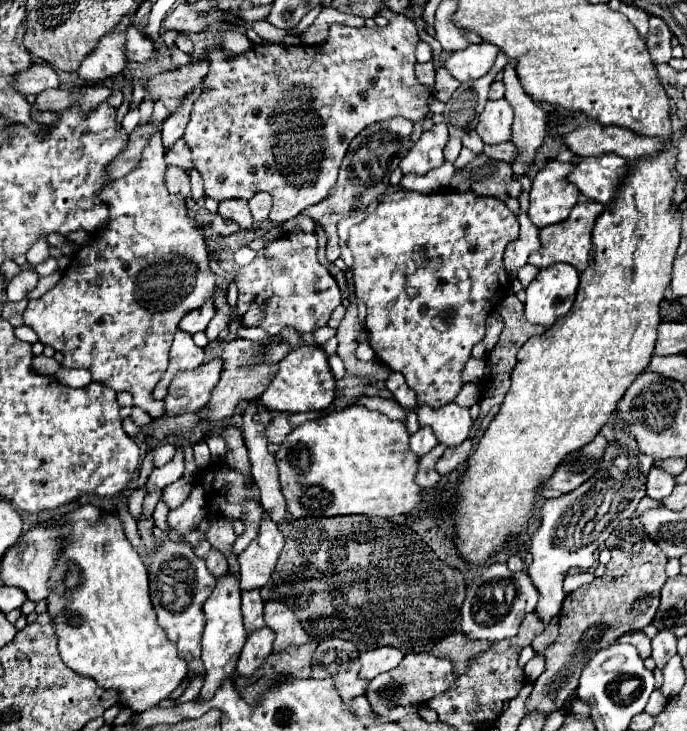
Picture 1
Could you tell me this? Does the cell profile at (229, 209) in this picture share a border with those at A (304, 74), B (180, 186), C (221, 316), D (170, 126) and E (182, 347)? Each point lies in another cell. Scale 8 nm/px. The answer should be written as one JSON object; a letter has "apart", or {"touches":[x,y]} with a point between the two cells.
{"A":{"touches":[234,198]},"B":"apart","C":"apart","D":"apart","E":"apart"}

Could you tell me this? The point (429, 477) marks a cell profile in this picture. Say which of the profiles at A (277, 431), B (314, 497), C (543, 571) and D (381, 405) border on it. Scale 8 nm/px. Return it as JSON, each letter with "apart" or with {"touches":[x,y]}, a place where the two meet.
{"A":"apart","B":{"touches":[416,475]},"C":"apart","D":"apart"}

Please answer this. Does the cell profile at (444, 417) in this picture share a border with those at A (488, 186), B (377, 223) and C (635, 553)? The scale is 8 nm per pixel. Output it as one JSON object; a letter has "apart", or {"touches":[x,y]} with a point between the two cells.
{"A":"apart","B":{"touches":[435,407]},"C":"apart"}

